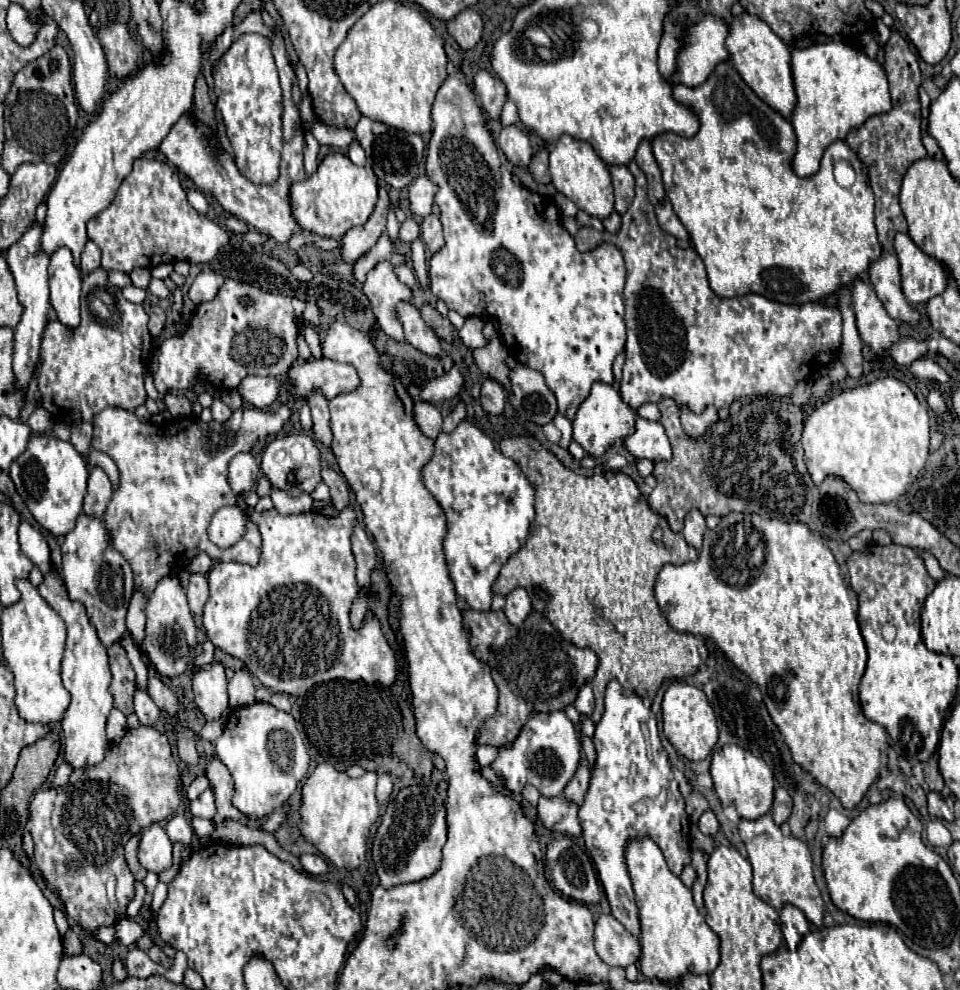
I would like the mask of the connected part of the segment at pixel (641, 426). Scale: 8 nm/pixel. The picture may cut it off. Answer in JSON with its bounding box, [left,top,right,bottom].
[625,418,673,462]

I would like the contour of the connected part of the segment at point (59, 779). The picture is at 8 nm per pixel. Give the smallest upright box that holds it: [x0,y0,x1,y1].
[53,764,73,788]

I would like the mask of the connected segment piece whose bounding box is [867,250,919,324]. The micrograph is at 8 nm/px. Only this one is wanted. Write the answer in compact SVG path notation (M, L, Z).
M883 250L881 258L873 260L869 264L869 282L875 288L879 300L883 302L885 310L905 324L917 324L919 312L913 310L913 306L905 300L901 292L901 274L899 274L899 262L893 252Z

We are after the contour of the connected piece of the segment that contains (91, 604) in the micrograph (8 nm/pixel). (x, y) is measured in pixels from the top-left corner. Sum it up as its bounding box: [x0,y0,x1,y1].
[61,514,133,648]

